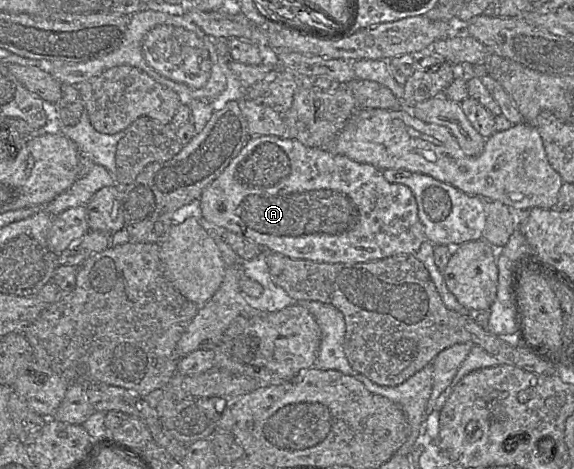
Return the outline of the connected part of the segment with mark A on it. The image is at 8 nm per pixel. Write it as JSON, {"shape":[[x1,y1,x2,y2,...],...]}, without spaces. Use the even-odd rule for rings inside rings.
{"shape":[[252,136,220,176,202,192,200,217,209,226,241,235,266,251,293,259,355,264,395,255,413,255,426,241,415,197,407,186,388,182,382,171,330,150,305,146,289,137]]}

